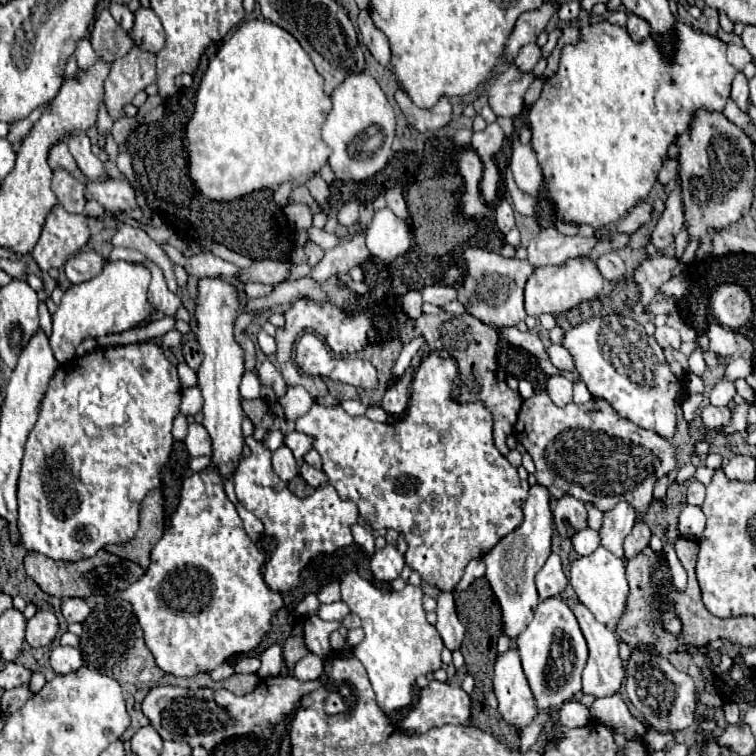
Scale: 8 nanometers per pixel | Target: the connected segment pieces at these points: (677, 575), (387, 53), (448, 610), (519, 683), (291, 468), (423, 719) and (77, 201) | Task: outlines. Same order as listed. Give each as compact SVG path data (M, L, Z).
M673 545L669 547L669 565L671 565L671 571L673 571L673 583L683 593L687 589L687 573L685 573L681 561L677 559L677 555L673 551Z
M361 11L359 13L359 29L363 33L363 43L367 45L367 49L371 51L371 55L383 65L389 67L389 59L391 59L391 47L389 47L389 39L385 37L385 33L381 29L375 27L375 23L371 21L369 11Z
M441 593L435 613L437 613L435 629L439 631L445 647L451 649L451 651L459 649L465 627L459 623L459 619L455 615L455 605L453 605L453 595L451 593Z
M507 649L505 653L497 655L493 685L499 701L499 713L507 723L521 731L533 721L533 717L537 715L537 707L525 673L521 669L517 649Z
M285 445L273 453L273 469L283 481L289 481L297 475L297 461Z
M431 681L427 689L421 691L419 703L403 719L401 729L409 735L415 735L449 723L463 725L469 721L469 713L471 713L471 699L461 687Z
M53 171L53 181L51 189L57 195L59 203L69 211L69 213L83 213L85 207L85 185L75 179L69 171Z

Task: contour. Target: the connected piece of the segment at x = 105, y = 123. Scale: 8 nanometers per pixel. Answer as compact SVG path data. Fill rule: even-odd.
M101 103L101 107L99 107L99 119L97 119L97 125L99 125L99 147L105 145L105 143L103 143L103 135L113 127L113 123L115 123L115 121L109 117L105 105Z

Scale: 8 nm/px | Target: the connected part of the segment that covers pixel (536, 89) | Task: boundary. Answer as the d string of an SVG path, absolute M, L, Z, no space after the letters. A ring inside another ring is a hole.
M535 79L535 81L531 83L531 87L529 87L527 95L525 95L525 105L527 105L527 107L531 107L531 105L539 99L541 89L543 89L543 79Z

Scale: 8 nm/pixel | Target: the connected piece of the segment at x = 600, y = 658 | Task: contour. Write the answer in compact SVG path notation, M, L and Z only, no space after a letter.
M567 597L565 603L569 605L569 609L575 613L575 619L581 627L581 633L587 641L589 647L589 661L587 667L583 669L583 693L589 693L593 697L605 697L605 695L615 695L621 687L621 681L625 677L625 669L621 665L619 659L619 641L617 635L613 631L609 631L603 623L599 623L591 611L577 599L577 597Z

